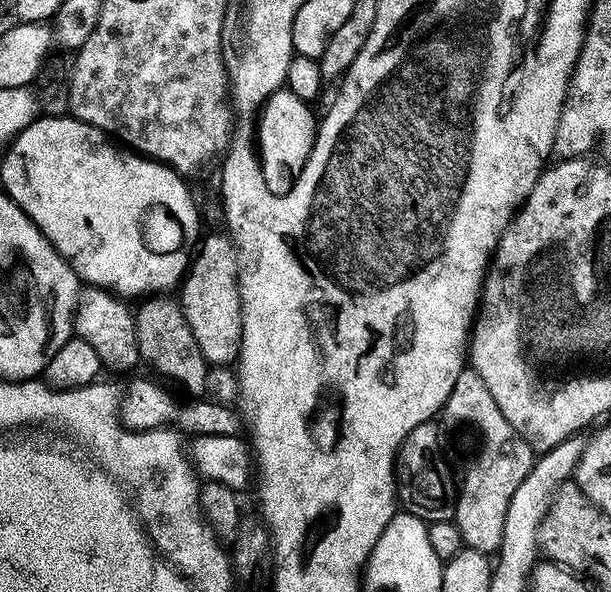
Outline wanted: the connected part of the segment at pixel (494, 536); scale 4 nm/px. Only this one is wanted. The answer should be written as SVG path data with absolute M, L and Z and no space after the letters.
M471 369L460 371L454 389L444 403L440 423L456 437L459 447L465 451L453 515L460 538L469 550L495 554L505 531L510 498L530 473L536 460L535 452L502 416L485 382Z

